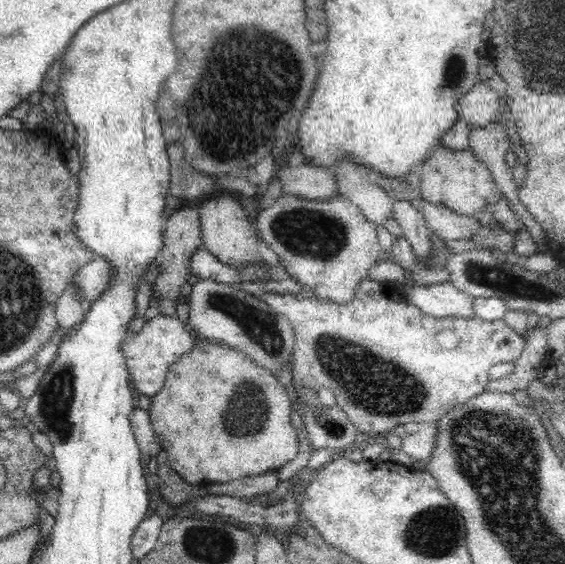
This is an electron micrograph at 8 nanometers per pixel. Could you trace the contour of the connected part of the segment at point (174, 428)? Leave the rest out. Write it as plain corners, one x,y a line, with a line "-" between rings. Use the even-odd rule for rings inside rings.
200,340
166,375
163,389
152,397
150,420
173,470
197,486
227,483
277,472
299,453
298,430
291,423
290,396
275,375
258,367
235,348

